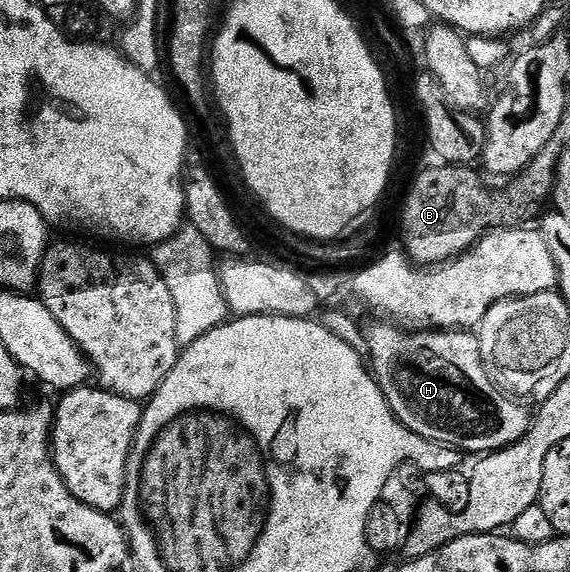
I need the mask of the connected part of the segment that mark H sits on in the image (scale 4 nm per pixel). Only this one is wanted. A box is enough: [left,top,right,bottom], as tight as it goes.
[365,324,530,456]

